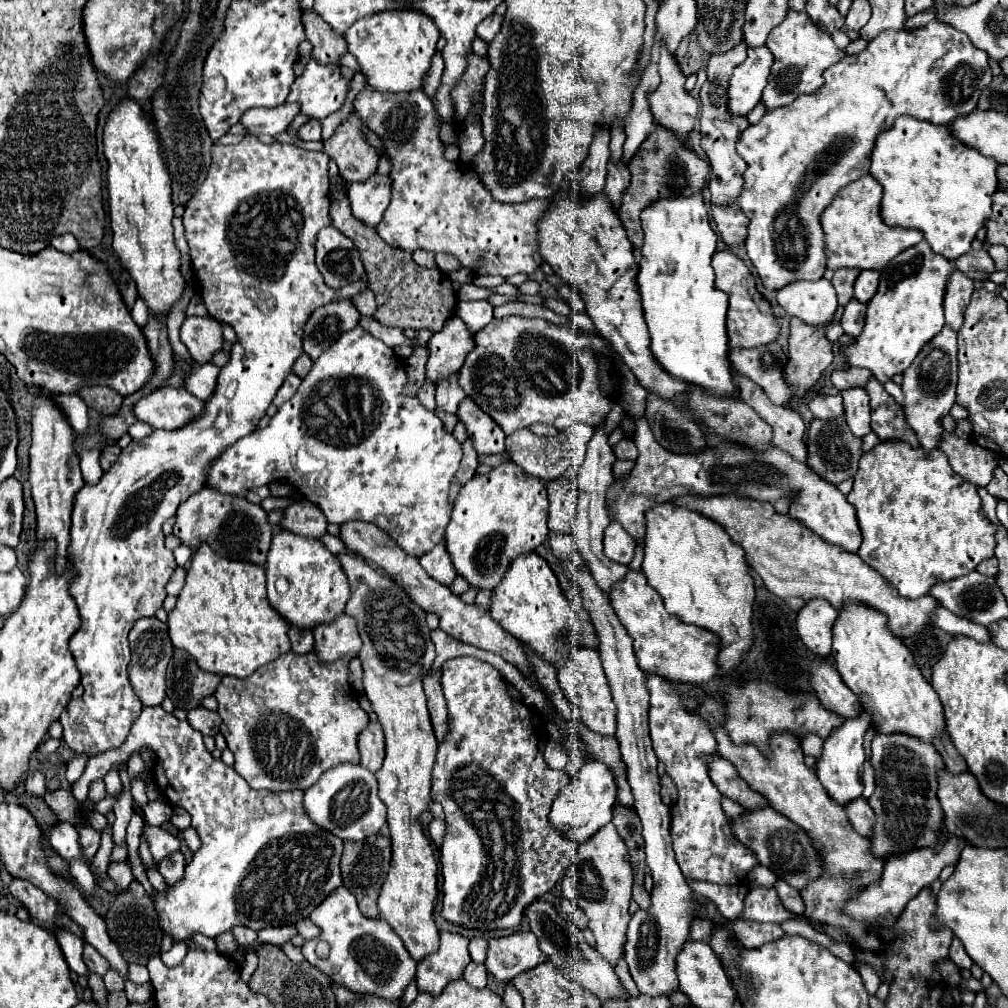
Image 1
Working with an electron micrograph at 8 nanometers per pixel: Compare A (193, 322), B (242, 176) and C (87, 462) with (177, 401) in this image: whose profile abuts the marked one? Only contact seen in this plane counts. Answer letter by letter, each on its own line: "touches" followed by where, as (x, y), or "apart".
A: apart
B: touches (187, 423)
C: apart

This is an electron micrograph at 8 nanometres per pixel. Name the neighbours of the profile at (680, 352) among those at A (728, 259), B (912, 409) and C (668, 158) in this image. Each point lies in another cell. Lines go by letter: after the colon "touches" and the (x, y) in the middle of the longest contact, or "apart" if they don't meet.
A: touches (726, 295)
B: apart
C: touches (651, 203)

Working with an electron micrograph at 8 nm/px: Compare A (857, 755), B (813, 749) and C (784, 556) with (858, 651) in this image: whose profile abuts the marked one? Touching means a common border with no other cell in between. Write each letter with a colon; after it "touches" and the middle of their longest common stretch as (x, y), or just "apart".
A: touches (869, 714)
B: apart
C: touches (876, 609)

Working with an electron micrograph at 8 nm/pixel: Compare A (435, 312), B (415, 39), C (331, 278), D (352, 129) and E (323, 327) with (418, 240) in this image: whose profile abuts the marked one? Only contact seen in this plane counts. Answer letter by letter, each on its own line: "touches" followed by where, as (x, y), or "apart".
A: touches (388, 243)
B: touches (391, 91)
C: apart
D: touches (359, 118)
E: apart

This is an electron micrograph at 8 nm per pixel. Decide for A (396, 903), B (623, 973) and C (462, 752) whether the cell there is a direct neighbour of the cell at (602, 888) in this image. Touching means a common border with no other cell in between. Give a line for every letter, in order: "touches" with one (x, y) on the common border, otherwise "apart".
A: apart
B: touches (618, 959)
C: touches (565, 869)

